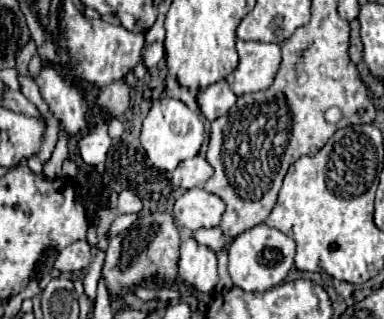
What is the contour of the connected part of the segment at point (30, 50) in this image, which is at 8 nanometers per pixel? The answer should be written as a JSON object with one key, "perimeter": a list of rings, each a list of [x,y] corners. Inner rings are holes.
{"perimeter":[[[30,41],[22,51],[17,53],[16,57],[16,71],[20,73],[20,75],[26,75],[28,73],[28,63],[30,63],[30,59],[36,55],[37,48],[34,45],[34,41]]]}

